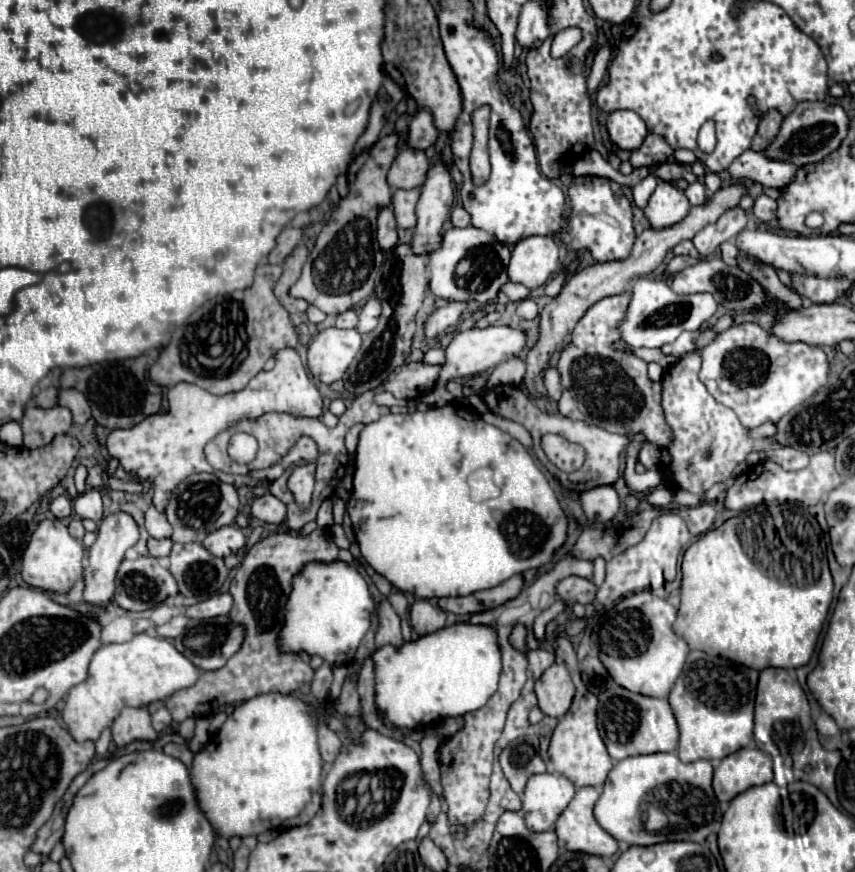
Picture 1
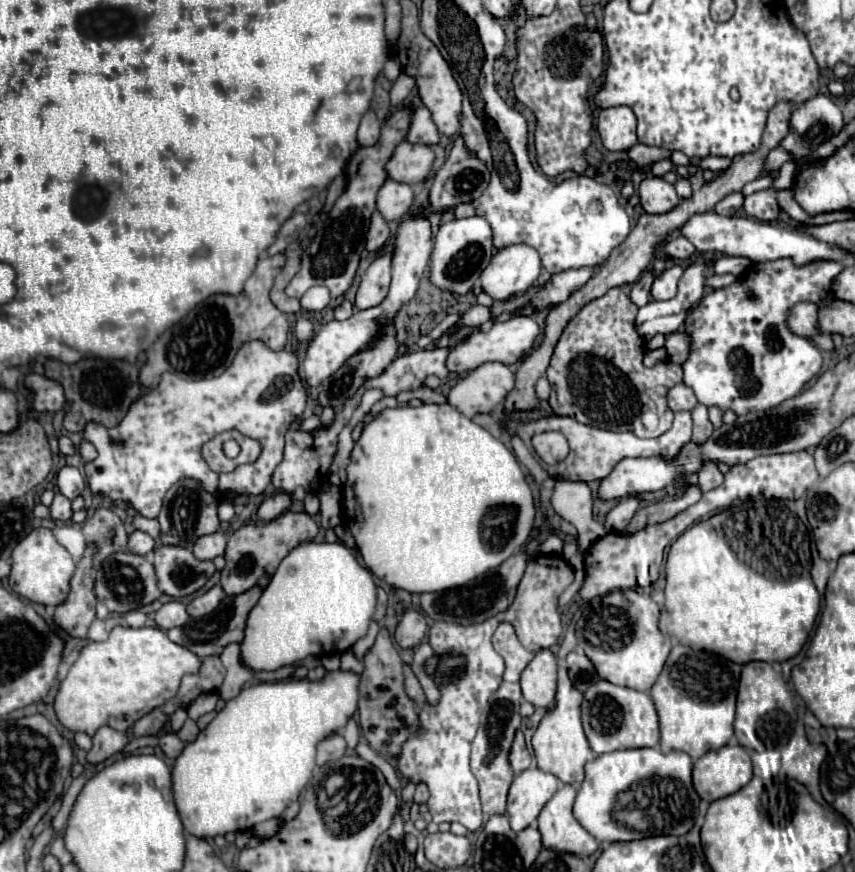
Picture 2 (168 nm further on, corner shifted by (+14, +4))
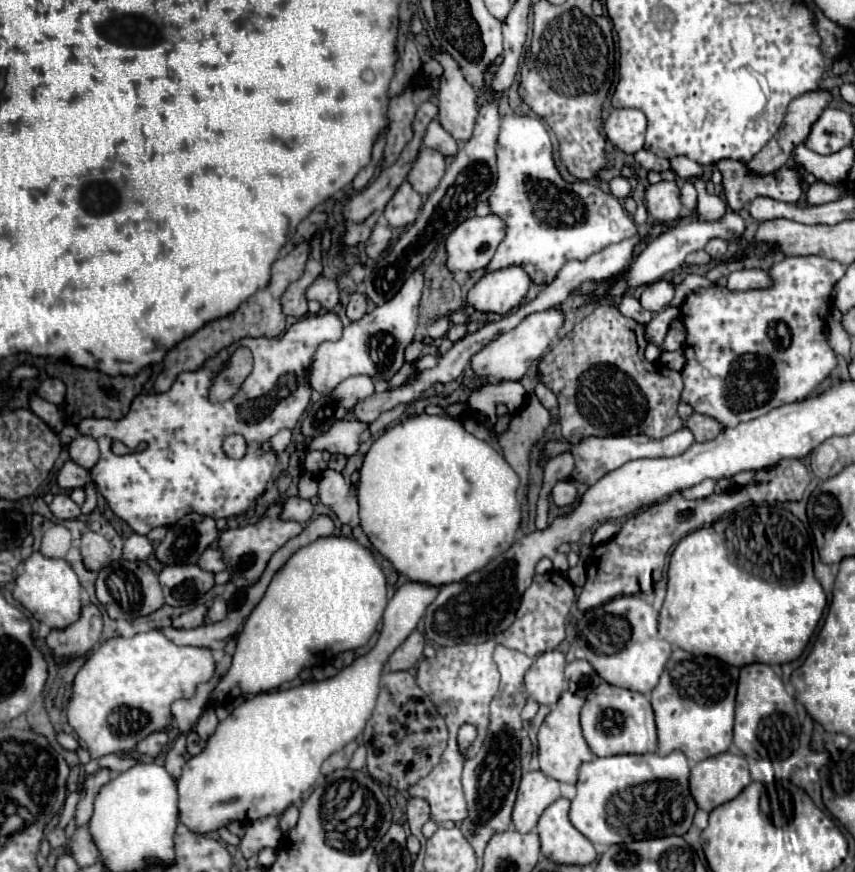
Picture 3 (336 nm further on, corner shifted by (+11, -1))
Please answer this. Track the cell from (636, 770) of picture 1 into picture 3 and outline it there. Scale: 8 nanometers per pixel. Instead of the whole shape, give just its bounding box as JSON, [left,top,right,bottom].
[569,753,697,845]

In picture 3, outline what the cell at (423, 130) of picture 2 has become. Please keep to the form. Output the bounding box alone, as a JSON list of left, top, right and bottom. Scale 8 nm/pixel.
[423,119,457,157]

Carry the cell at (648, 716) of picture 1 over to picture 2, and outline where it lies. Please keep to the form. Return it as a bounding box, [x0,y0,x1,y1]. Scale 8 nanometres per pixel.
[582,680,660,754]

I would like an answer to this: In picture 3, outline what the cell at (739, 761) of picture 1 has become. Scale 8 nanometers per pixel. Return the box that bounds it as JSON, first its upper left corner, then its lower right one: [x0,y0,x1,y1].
[689,751,751,811]

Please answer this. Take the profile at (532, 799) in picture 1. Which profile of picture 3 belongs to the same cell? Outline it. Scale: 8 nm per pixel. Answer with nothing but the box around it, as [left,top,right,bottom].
[513,771,561,833]

